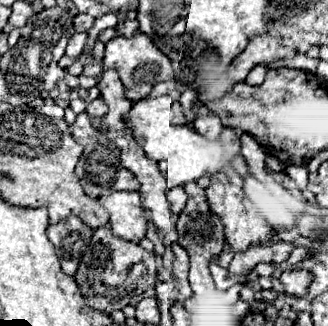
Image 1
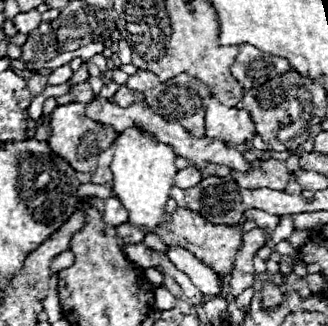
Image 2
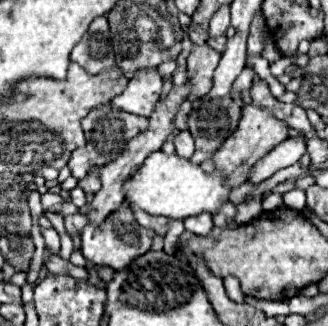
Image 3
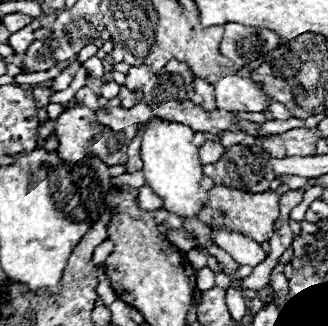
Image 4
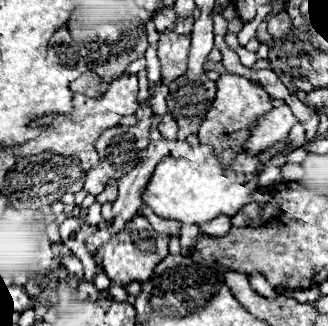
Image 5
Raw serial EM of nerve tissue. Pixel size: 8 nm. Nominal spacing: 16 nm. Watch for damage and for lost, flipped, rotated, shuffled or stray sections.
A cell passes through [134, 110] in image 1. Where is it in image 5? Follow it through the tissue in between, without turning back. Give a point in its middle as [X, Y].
[189, 193]

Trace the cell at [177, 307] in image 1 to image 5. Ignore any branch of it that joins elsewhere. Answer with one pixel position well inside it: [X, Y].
[185, 4]

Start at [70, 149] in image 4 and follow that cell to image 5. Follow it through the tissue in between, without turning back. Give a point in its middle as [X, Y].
[136, 252]

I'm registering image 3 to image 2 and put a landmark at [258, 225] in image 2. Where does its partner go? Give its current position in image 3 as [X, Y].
[248, 88]

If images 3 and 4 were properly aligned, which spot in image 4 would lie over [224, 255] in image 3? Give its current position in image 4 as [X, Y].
[130, 229]

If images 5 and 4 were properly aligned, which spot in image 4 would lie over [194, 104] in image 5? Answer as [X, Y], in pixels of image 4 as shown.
[241, 174]

